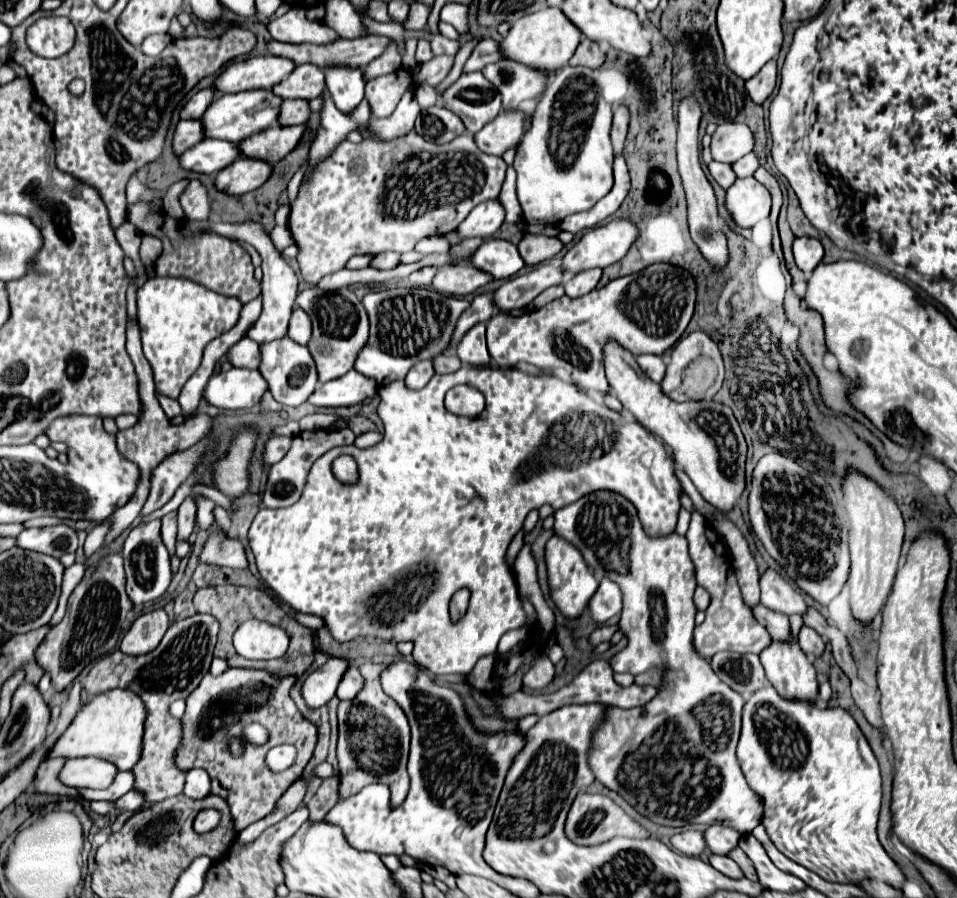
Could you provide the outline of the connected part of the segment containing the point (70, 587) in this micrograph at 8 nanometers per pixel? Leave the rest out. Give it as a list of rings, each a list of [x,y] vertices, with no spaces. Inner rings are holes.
[[[78,562],[72,564],[70,568],[66,568],[66,572],[64,572],[64,582],[62,582],[62,594],[60,594],[60,602],[58,602],[58,610],[56,610],[56,614],[52,616],[52,620],[48,622],[48,626],[54,626],[54,624],[60,622],[60,618],[64,618],[68,598],[70,598],[70,594],[74,592],[74,588],[80,584],[80,580],[82,580],[82,576],[84,576],[84,570],[86,570],[86,566],[84,566],[84,564],[78,564]]]

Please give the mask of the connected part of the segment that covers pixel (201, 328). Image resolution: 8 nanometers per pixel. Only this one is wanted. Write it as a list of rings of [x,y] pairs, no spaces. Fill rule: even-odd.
[[[150,278],[138,288],[138,324],[142,332],[142,348],[144,356],[150,362],[154,370],[154,382],[156,390],[162,394],[168,394],[170,398],[178,398],[184,382],[196,372],[196,368],[202,362],[202,352],[208,342],[218,338],[220,334],[228,332],[240,318],[242,304],[236,302],[236,298],[228,298],[222,294],[216,294],[212,290],[204,290],[200,284],[192,284],[186,278]]]

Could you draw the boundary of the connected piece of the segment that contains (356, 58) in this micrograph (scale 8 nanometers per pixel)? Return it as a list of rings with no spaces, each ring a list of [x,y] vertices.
[[[364,36],[356,40],[338,40],[334,44],[316,46],[316,44],[284,44],[270,40],[266,44],[268,54],[282,56],[294,64],[314,64],[318,68],[346,66],[346,68],[364,68],[368,62],[378,58],[390,40],[386,36]]]

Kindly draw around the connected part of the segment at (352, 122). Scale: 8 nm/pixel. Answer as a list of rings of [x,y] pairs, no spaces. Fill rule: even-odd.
[[[322,92],[322,108],[320,108],[320,126],[316,130],[316,138],[310,148],[310,164],[316,162],[316,158],[324,158],[332,146],[338,146],[342,140],[346,140],[348,132],[356,130],[360,124],[368,122],[372,118],[370,104],[366,98],[360,102],[360,106],[352,114],[342,114],[336,110],[330,92]]]

